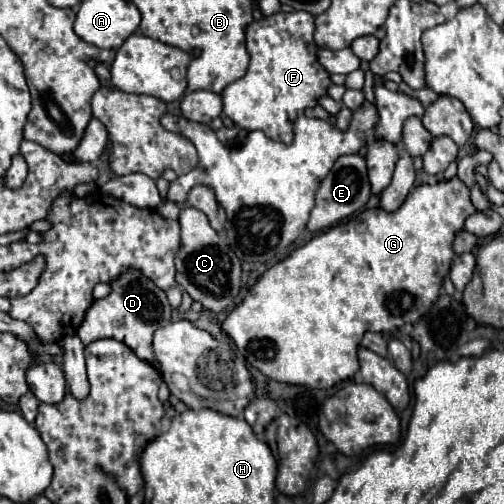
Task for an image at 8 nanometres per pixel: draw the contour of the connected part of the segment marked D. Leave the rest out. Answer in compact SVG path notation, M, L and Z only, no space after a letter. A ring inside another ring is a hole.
M125 269L117 279L111 283L111 293L103 299L93 301L93 305L87 309L83 323L77 329L79 339L87 345L89 341L97 341L101 337L113 337L127 347L133 349L137 357L143 361L153 361L153 347L151 339L155 329L165 327L171 321L171 305L165 297L165 291L159 289L151 279L147 279L137 269Z

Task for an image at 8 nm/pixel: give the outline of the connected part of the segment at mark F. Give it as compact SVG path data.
M291 11L263 17L247 27L247 53L251 57L249 69L241 79L229 83L221 91L223 115L227 115L237 127L245 131L263 131L269 139L275 139L277 135L283 143L293 141L295 117L303 109L315 107L317 99L323 97L331 85L329 73L319 65L315 55L317 45L313 41L313 21L311 13Z

